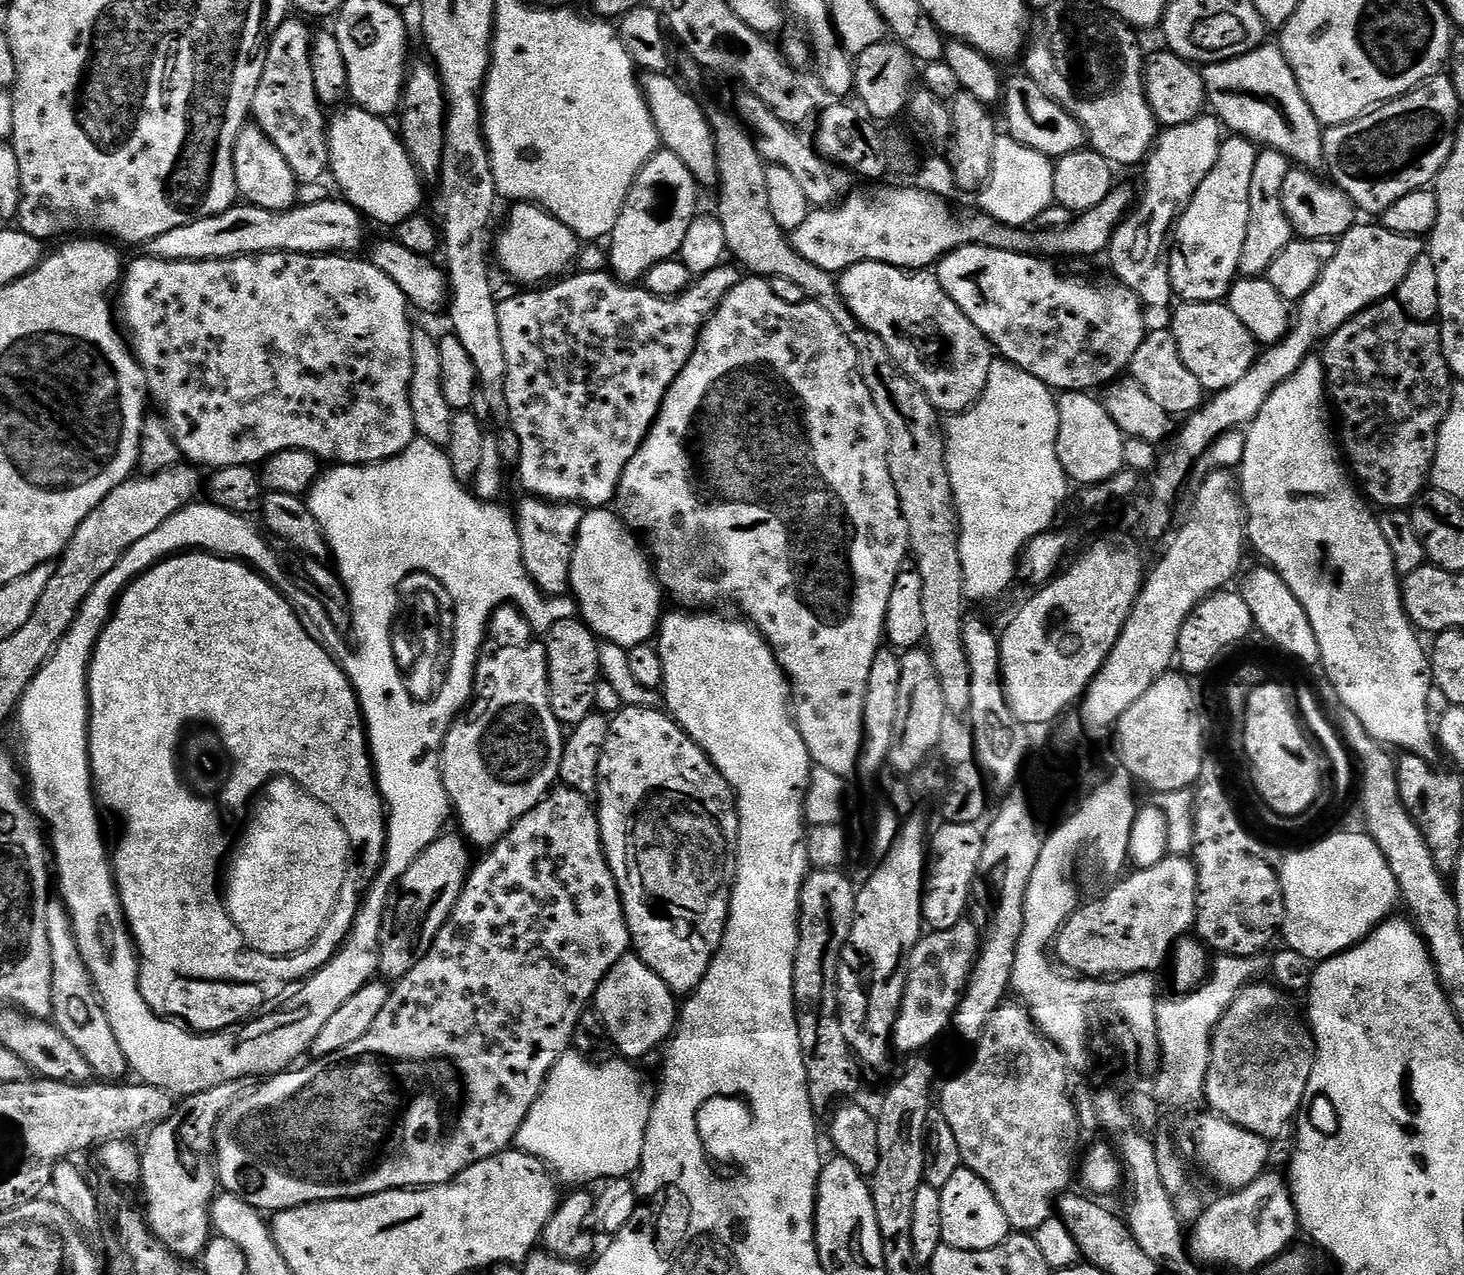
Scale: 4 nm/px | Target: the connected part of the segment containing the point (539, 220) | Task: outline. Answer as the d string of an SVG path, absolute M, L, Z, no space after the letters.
M516 202L511 205L508 212L508 221L500 232L500 237L494 240L494 260L500 263L500 268L512 280L524 284L520 286L540 286L545 282L555 281L563 277L569 271L568 268L576 260L576 255L582 247L581 241L558 218L554 218L545 208L539 208L536 204Z

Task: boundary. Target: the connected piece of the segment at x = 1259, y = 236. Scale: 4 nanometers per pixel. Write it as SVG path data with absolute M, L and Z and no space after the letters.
M1264 148L1257 151L1256 161L1254 162L1254 175L1250 181L1250 226L1246 226L1246 242L1242 245L1242 258L1238 258L1240 267L1239 275L1244 278L1260 278L1270 270L1274 258L1290 246L1294 238L1290 218L1286 218L1286 210L1282 204L1282 186L1286 183L1286 174L1290 167L1288 157L1273 148Z

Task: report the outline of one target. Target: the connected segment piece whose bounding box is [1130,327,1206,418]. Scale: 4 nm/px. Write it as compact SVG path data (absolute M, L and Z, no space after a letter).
M1153 327L1144 337L1142 346L1138 346L1138 354L1134 354L1132 359L1130 376L1146 390L1151 401L1162 406L1173 418L1187 418L1206 403L1206 389L1202 382L1198 382L1198 378L1194 378L1186 362L1182 362L1182 354L1178 354L1178 342L1167 327Z

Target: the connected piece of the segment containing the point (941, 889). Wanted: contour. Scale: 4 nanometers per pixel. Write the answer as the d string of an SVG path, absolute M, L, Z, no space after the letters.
M941 823L941 828L930 836L930 867L926 872L926 887L924 889L924 922L929 929L941 932L950 930L950 926L958 926L960 920L969 915L968 895L976 884L976 875L980 872L980 864L985 863L984 846L986 843L986 828L978 824Z

